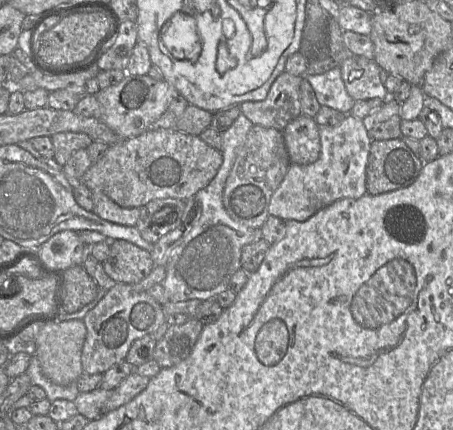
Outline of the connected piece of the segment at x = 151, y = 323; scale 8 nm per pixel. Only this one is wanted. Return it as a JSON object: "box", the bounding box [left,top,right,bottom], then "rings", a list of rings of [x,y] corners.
{"box":[81,283,167,374],"rings":[[[126,283],[112,285],[98,304],[83,319],[87,332],[81,363],[88,374],[103,374],[125,360],[132,343],[152,334],[167,321],[163,306],[147,292],[137,292]]]}

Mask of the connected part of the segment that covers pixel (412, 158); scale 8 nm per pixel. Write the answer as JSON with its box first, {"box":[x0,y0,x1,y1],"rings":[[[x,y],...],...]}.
{"box":[366,138,424,195],"rings":[[[401,138],[373,140],[366,167],[366,194],[378,195],[411,185],[424,163]]]}

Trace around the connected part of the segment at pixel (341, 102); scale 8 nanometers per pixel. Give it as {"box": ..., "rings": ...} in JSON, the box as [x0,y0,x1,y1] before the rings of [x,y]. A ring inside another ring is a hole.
{"box":[305,67,355,114],"rings":[[[334,67],[319,75],[305,74],[321,106],[327,106],[349,114],[355,100],[348,94],[341,77],[340,67]]]}

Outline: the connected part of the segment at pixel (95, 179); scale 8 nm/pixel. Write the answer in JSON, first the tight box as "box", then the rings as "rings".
{"box":[81,128,223,208],"rings":[[[176,128],[151,129],[110,145],[105,155],[92,163],[81,178],[91,191],[100,191],[123,208],[140,208],[155,199],[187,200],[206,187],[223,162],[222,153],[199,136]]]}

